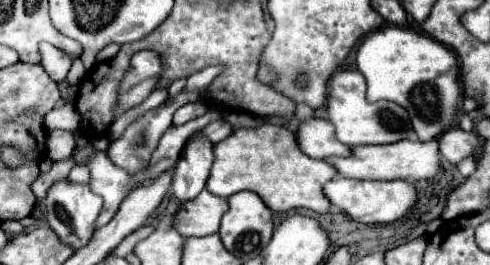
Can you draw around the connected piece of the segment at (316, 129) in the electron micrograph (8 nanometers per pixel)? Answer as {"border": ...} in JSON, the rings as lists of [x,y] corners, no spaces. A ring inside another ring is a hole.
{"border":[[[307,119],[297,123],[297,141],[301,149],[313,159],[329,159],[329,157],[347,157],[351,149],[341,145],[333,133],[333,123],[327,119]]]}

